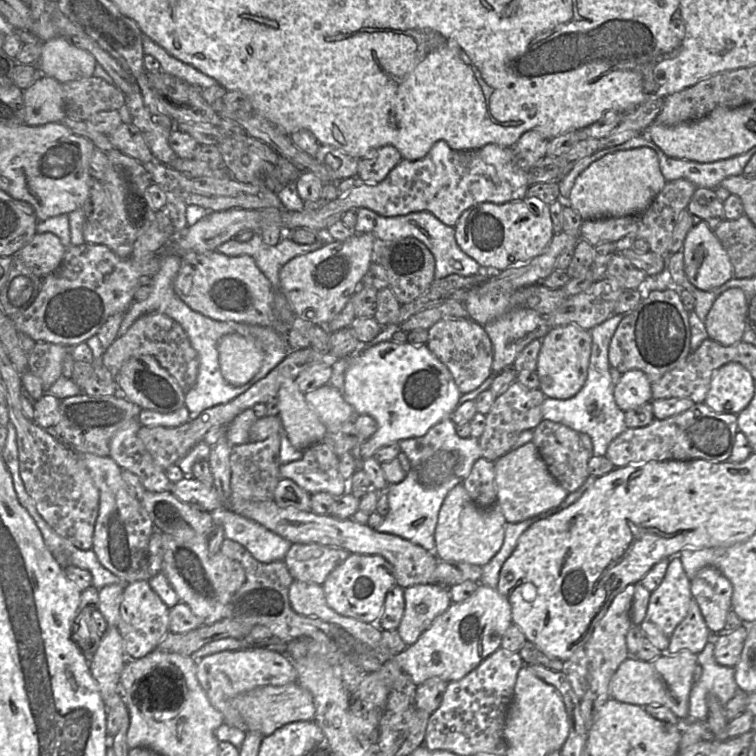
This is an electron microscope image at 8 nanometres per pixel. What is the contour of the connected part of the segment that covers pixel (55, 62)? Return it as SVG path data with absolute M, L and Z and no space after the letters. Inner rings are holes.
M57 36L43 43L35 66L39 74L63 84L94 76L96 63L89 52Z

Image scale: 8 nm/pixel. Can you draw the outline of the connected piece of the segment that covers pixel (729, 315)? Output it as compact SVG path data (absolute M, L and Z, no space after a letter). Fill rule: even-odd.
M729 288L713 303L705 320L708 338L723 346L742 341L746 329L748 302L740 288Z

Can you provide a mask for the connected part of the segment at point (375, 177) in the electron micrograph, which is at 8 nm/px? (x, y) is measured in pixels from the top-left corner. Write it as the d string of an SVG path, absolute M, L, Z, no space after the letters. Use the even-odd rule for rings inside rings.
M383 146L376 152L359 159L357 179L359 183L378 183L385 179L402 159L396 147Z

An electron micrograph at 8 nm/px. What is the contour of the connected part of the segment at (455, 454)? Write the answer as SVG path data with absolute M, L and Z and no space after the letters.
M448 417L431 427L424 436L399 441L399 446L410 462L410 470L401 482L388 485L389 511L383 522L374 529L378 532L398 535L429 552L434 552L434 533L442 503L449 491L468 477L475 461L481 457L479 441L471 436L460 438L456 433L456 424Z

